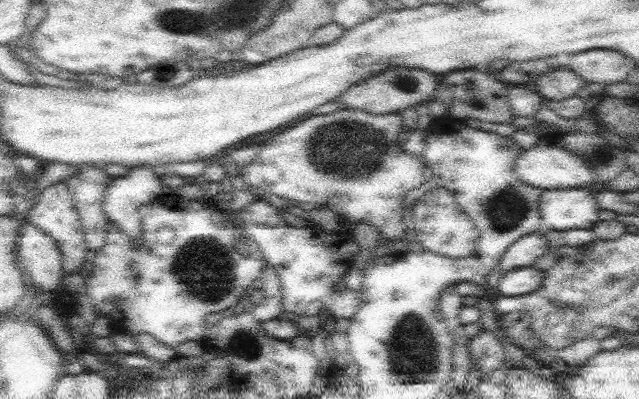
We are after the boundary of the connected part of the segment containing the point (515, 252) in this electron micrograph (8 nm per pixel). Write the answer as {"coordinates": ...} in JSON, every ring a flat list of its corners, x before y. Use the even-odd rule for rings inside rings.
{"coordinates":[[537,230,526,234,514,242,503,255,498,266,501,268,501,278,509,271,532,265,541,255,552,250,548,238]]}

